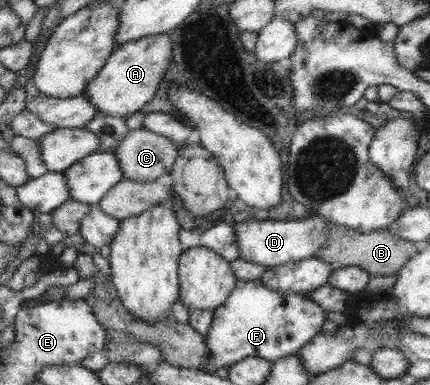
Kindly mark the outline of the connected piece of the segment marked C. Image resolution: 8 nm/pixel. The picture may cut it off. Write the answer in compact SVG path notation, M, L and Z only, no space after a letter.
M146 127L132 129L114 147L124 179L150 182L170 175L179 150L176 143Z

